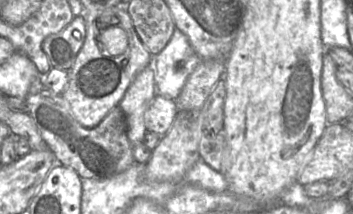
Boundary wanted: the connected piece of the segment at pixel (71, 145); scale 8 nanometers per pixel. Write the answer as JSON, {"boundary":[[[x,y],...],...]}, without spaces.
{"boundary":[[[37,75],[32,81],[25,102],[26,112],[33,120],[49,149],[53,152],[56,162],[74,169],[81,179],[108,178],[125,171],[135,162],[133,146],[128,139],[125,116],[118,105],[111,109],[96,127],[86,128],[76,121],[63,96],[54,93],[43,83],[43,75]]]}

